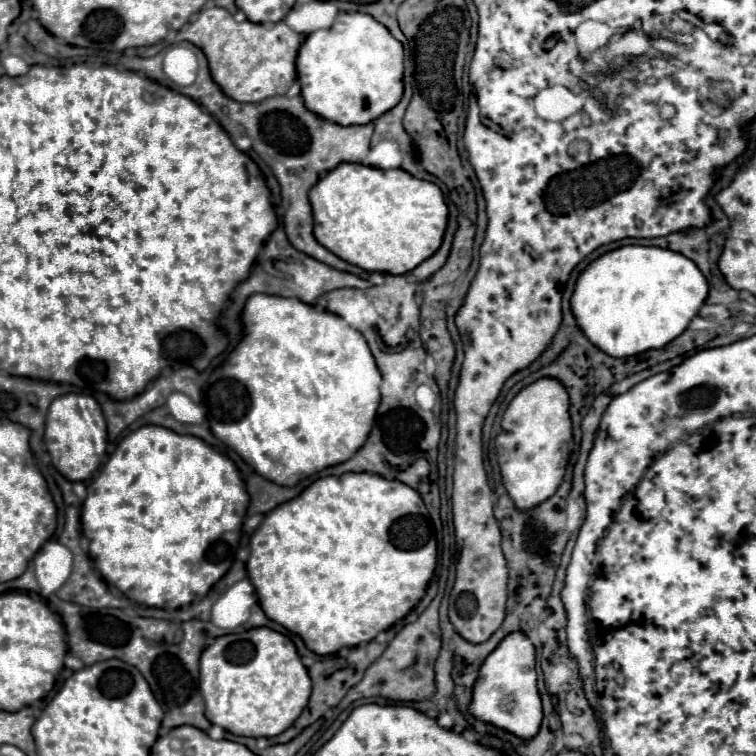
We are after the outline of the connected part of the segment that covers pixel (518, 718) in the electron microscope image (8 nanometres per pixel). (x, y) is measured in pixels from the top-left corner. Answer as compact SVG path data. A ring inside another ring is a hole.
M522 633L508 635L482 663L480 679L472 689L472 699L468 705L470 715L482 723L490 723L498 729L504 729L524 741L536 737L542 723L542 701L536 687L534 671L534 645ZM506 699L512 699L512 707Z

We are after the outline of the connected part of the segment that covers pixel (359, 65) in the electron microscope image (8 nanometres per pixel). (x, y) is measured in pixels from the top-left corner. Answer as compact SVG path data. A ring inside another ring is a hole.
M338 13L330 29L312 31L300 45L296 67L304 105L338 125L364 125L402 99L404 47L368 13Z

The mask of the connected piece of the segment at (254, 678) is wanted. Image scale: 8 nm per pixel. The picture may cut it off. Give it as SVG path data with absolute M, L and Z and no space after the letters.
M256 627L218 637L200 659L200 693L212 725L244 735L274 737L286 731L308 703L312 683L290 637Z

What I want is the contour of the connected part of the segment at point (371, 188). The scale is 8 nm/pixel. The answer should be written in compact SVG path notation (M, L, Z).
M340 163L340 167L332 169L326 177L322 177L310 189L310 203L312 203L312 209L314 209L314 237L318 239L318 243L324 245L324 247L328 247L340 259L344 259L344 261L348 261L352 265L358 265L360 269L370 271L370 273L380 271L380 273L390 273L390 275L404 275L404 273L412 271L414 267L418 267L422 261L426 261L428 257L432 257L438 251L438 247L442 243L442 237L444 237L444 231L446 231L446 225L448 225L448 205L444 201L442 189L436 183L430 183L430 181L422 181L422 179L412 177L404 169L386 169L384 171L384 169L356 165L356 163Z

